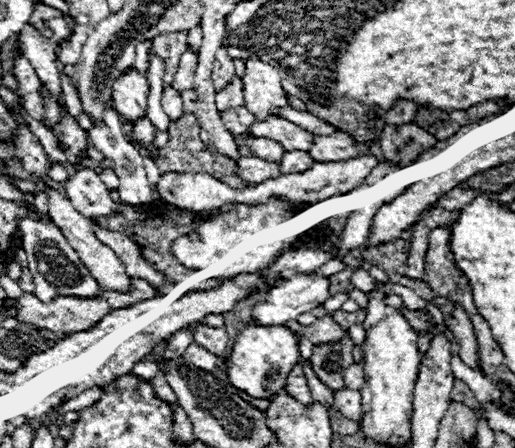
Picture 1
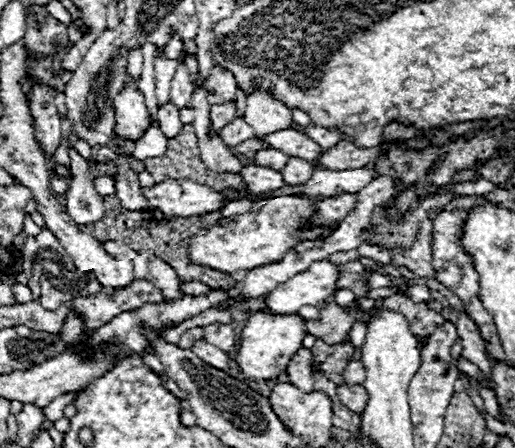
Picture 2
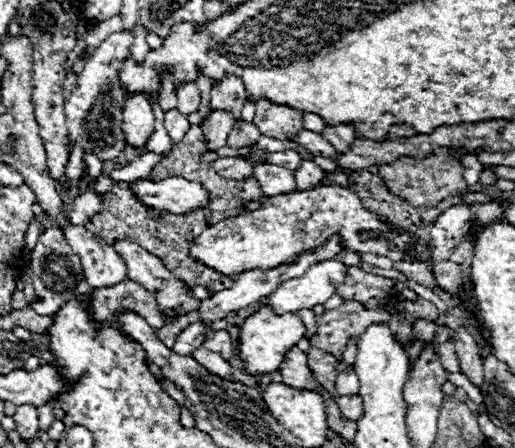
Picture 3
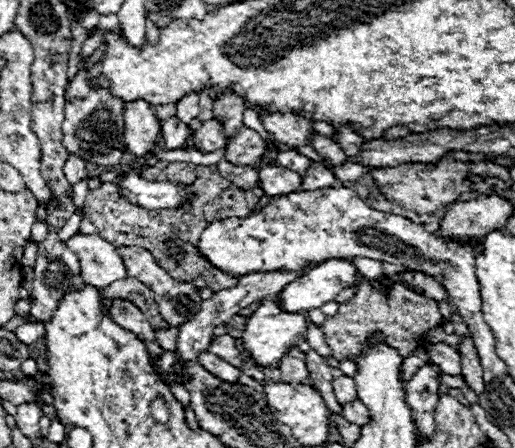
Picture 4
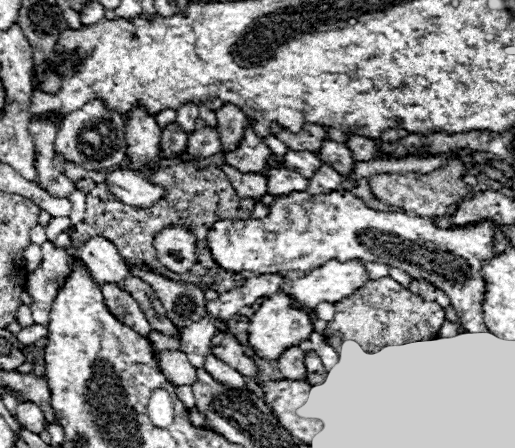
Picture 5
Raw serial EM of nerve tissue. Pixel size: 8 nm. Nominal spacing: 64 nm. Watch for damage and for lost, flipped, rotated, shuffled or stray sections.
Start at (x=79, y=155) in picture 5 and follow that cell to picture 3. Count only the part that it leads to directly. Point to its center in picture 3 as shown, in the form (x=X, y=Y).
(x=95, y=112)

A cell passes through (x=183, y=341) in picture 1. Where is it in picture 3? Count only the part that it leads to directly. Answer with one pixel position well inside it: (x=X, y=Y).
(x=189, y=339)

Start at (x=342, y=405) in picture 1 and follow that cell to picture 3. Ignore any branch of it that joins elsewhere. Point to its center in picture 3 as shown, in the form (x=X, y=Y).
(x=351, y=406)

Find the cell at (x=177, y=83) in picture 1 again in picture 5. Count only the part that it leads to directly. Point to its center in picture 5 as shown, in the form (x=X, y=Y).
(x=187, y=114)

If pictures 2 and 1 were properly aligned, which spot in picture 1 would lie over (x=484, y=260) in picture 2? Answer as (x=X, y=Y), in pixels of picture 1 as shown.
(x=481, y=268)

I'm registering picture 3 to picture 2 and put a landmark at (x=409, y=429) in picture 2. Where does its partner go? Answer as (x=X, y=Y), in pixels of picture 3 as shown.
(x=403, y=431)

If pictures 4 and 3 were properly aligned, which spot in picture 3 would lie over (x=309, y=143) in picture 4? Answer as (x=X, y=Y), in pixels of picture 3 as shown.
(x=309, y=143)

